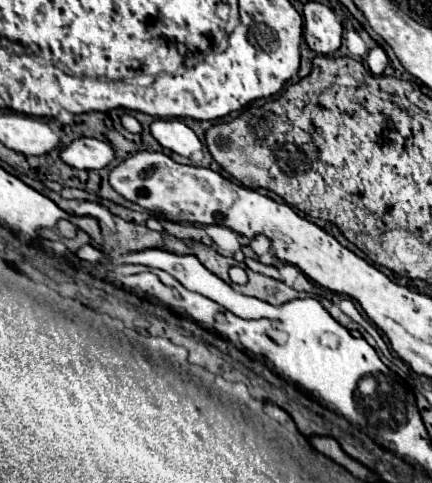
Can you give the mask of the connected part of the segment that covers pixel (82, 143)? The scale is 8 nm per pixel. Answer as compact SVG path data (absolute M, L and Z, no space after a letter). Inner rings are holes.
M78 138L60 152L60 158L78 170L102 170L114 160L114 156L112 146L96 138Z

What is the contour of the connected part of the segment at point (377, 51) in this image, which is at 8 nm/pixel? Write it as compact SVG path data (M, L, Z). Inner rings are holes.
M376 46L376 48L372 48L372 50L368 52L366 62L368 62L368 68L370 68L370 72L372 72L374 76L382 76L384 68L388 66L388 56L386 56L386 52L384 52L380 46Z

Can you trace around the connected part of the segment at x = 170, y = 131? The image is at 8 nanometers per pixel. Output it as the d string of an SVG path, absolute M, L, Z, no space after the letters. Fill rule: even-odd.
M154 120L150 124L150 134L162 148L168 148L186 158L202 150L202 142L198 140L198 136L180 120Z

